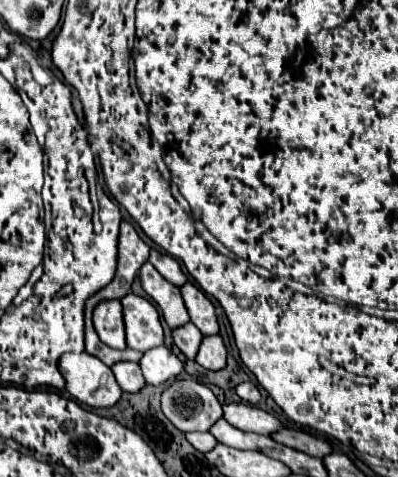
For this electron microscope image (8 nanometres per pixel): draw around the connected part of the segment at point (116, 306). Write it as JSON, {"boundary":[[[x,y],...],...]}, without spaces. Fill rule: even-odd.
{"boundary":[[[103,302],[95,308],[93,314],[93,324],[99,334],[99,338],[115,348],[115,350],[125,350],[127,340],[125,340],[125,322],[123,322],[123,310],[121,302]]]}

